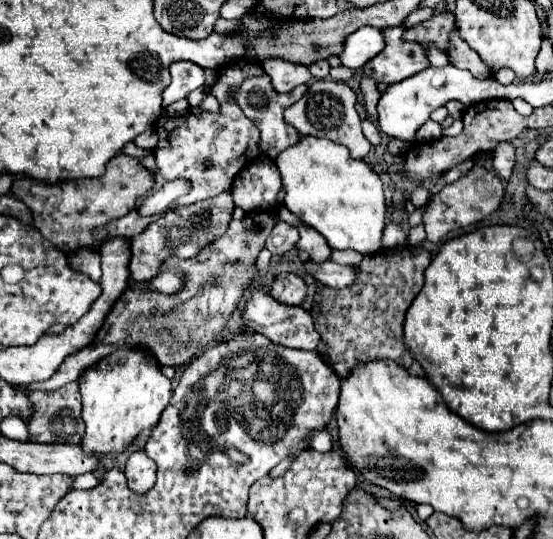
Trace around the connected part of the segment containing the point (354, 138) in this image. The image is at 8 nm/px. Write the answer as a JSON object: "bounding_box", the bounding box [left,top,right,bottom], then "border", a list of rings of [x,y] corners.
{"bounding_box":[284,79,372,159],"border":[[[322,79],[322,81],[310,83],[308,93],[298,103],[288,107],[288,111],[284,111],[284,121],[288,125],[292,125],[298,131],[298,135],[302,135],[302,137],[312,135],[312,137],[330,139],[334,143],[346,145],[350,149],[352,159],[364,159],[368,155],[368,151],[372,149],[372,145],[368,143],[368,139],[362,133],[360,117],[358,117],[354,105],[356,105],[356,93],[346,83]]]}

